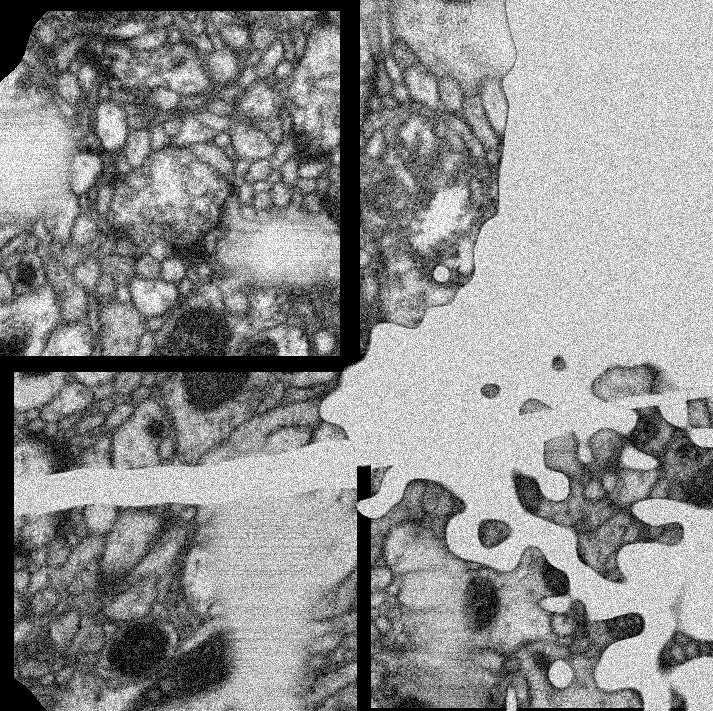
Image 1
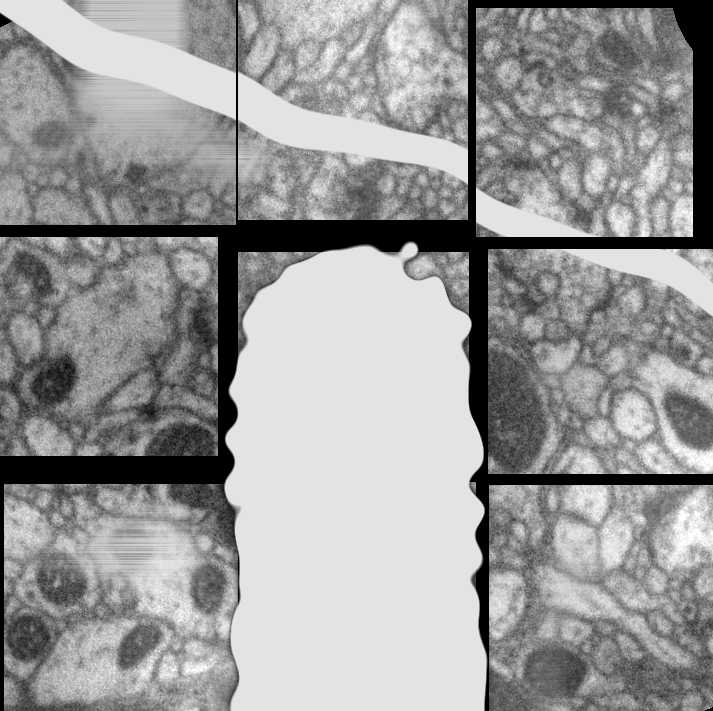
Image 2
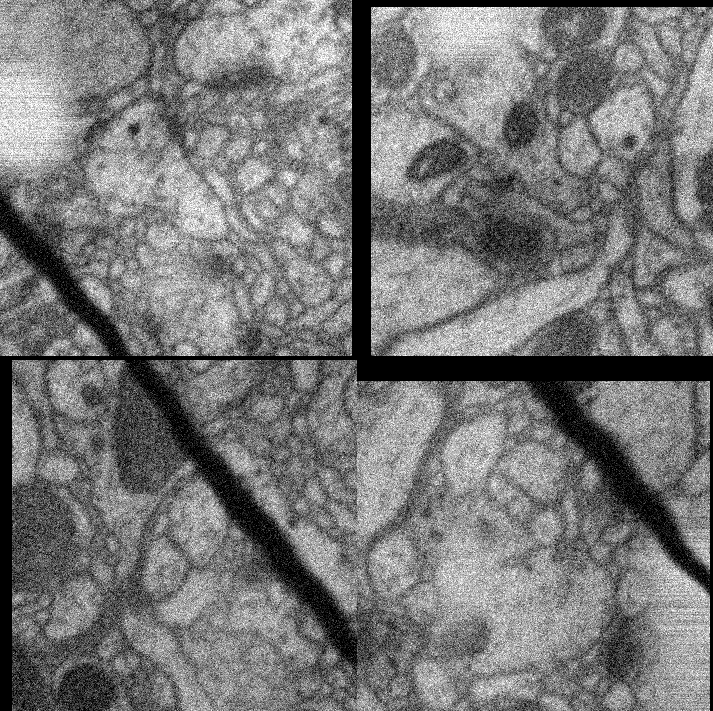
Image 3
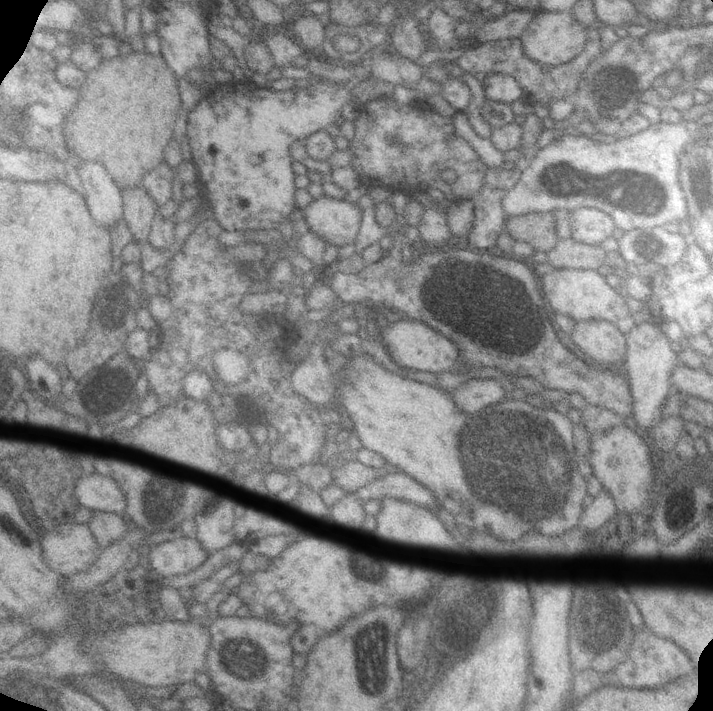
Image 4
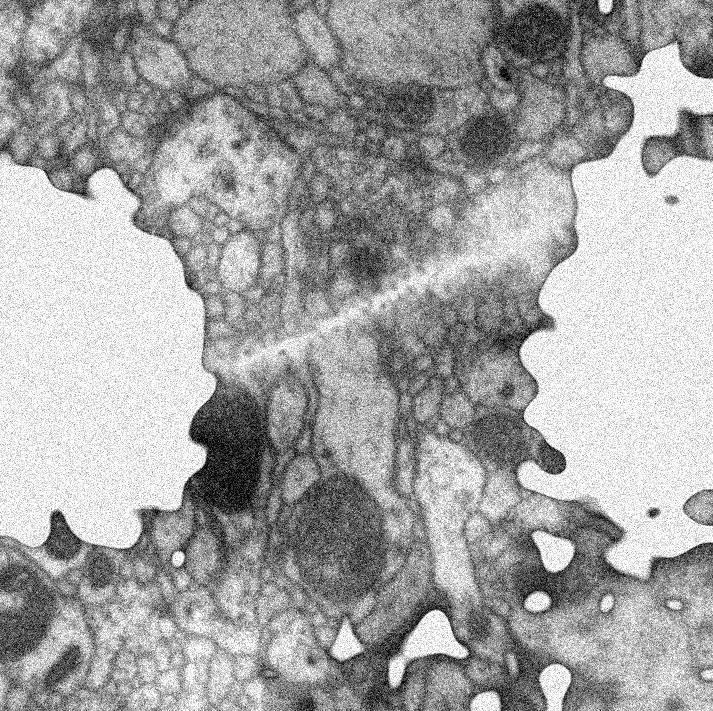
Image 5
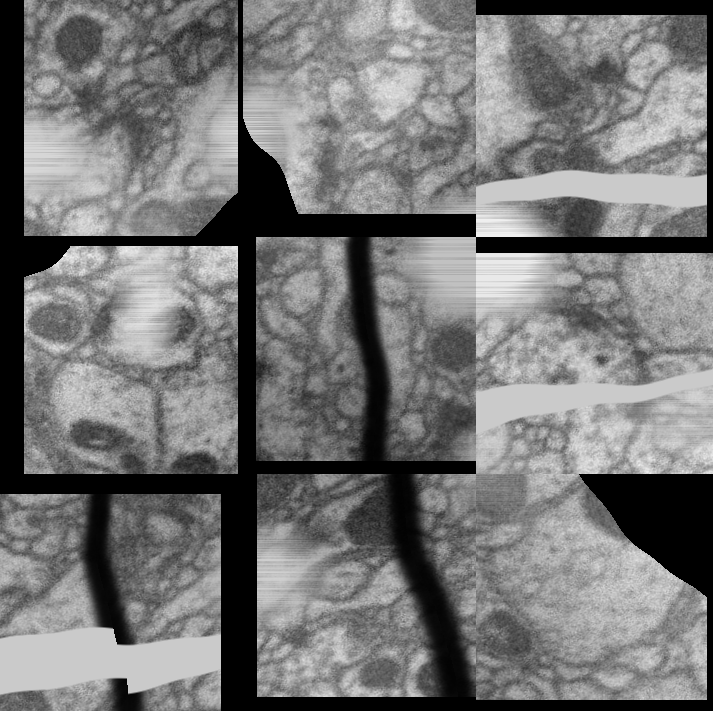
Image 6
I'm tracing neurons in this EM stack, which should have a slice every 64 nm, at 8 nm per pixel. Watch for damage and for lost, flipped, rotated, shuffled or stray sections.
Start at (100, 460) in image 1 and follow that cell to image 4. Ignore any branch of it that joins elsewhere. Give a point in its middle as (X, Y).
(648, 360)

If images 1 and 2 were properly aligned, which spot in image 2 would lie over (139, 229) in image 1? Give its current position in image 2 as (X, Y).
(576, 295)

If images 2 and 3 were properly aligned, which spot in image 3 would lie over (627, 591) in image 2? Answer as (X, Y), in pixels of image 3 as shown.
(190, 643)

